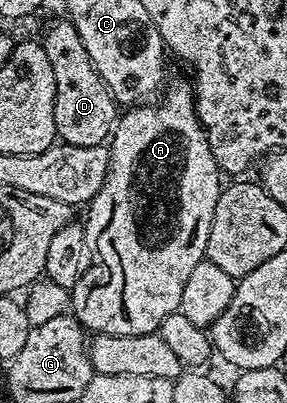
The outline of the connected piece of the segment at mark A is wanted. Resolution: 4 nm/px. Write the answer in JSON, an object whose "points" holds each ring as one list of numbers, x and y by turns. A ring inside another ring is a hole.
{"points":[[187,79,180,80,177,84,169,83,166,91,155,102,149,102,143,106,132,106,128,112,119,117,115,128,112,129,110,137,111,162,105,184,98,194,86,205,88,220,84,224,86,230,86,246,88,247,88,265,78,278,78,282,70,289,70,312,75,316,89,333,95,334,150,334,159,329,160,324,170,314,179,312,182,302,182,289,190,278,190,273,194,271,194,266,198,262,206,259,204,251,206,242,210,238,210,222,214,222,214,206,218,206,218,198,222,191,222,173,214,162,214,154,210,154,210,142,204,128,200,125,200,120,196,117,196,97,194,88]]}

